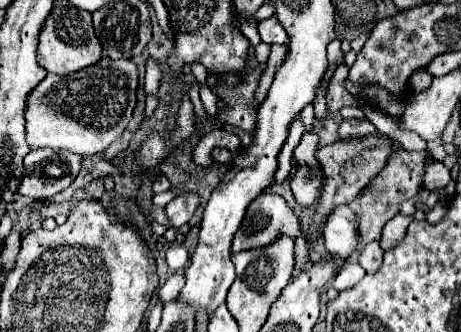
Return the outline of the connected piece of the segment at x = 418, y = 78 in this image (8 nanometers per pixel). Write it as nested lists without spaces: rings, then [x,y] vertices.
[[[421,68],[409,78],[409,86],[413,92],[421,92],[431,84],[431,80],[433,80],[433,76],[427,72],[427,68]]]

